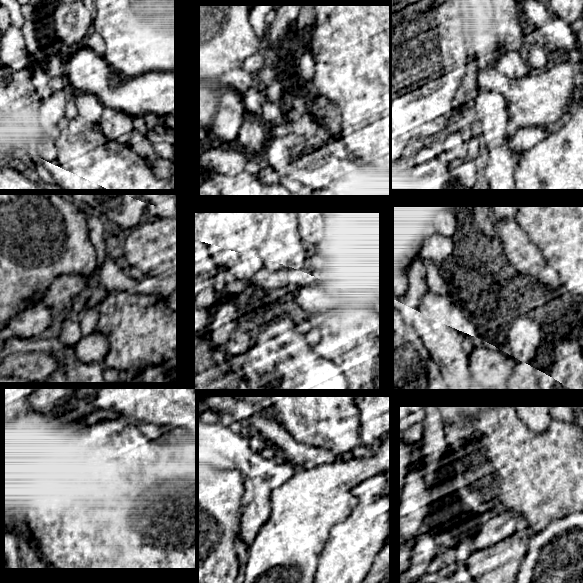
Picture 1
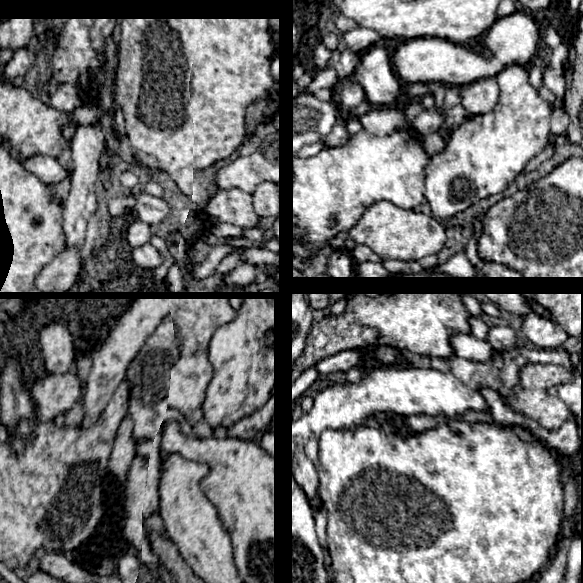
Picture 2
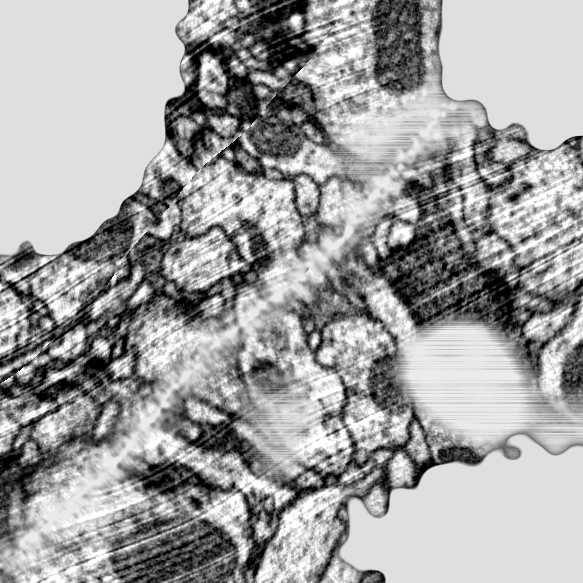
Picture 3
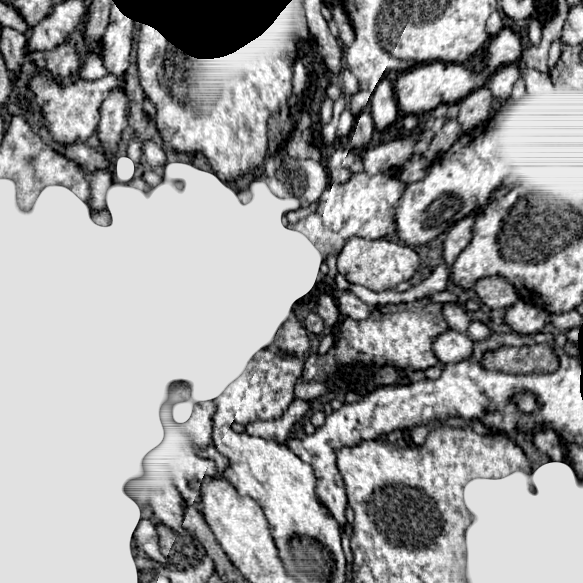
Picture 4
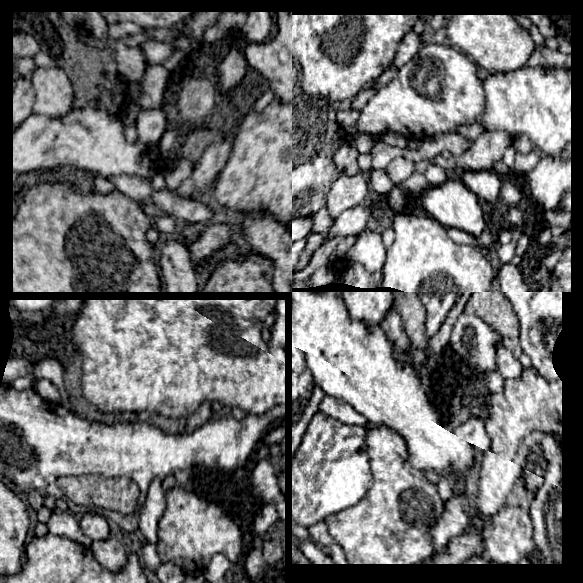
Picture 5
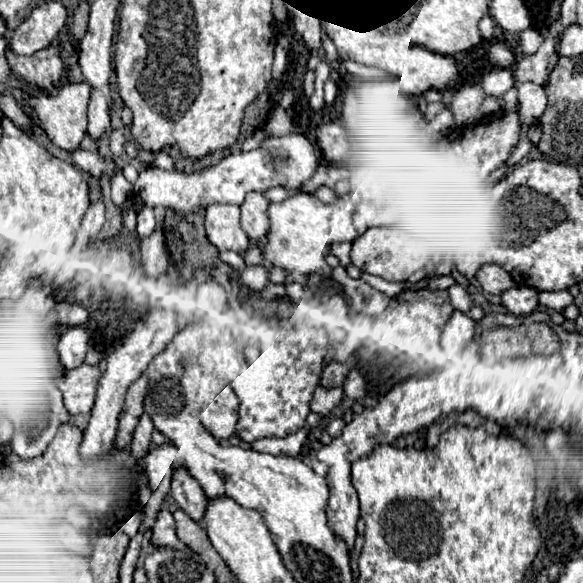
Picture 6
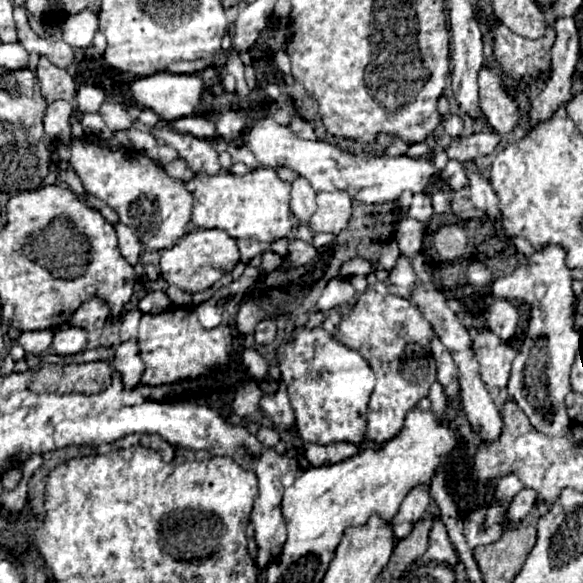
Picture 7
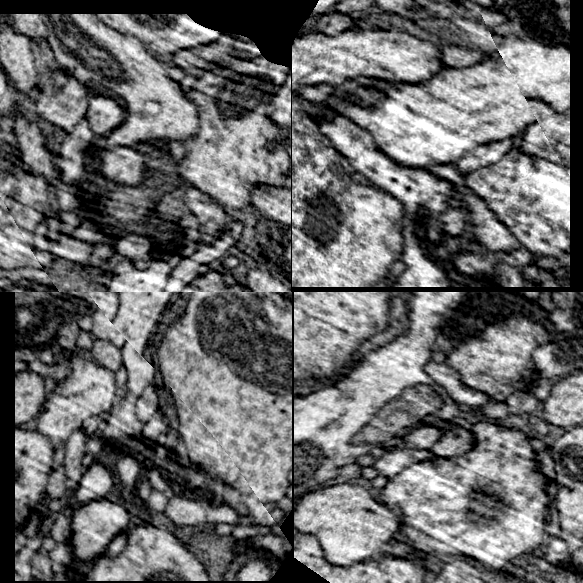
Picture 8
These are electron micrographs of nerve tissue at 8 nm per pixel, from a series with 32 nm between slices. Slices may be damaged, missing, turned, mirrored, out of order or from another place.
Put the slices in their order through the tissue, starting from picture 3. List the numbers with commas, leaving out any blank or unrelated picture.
3, 2, 1, 4, 6, 7, 5, 8

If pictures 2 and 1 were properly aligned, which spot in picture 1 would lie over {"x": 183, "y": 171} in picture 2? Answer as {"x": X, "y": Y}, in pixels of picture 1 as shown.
{"x": 396, "y": 137}

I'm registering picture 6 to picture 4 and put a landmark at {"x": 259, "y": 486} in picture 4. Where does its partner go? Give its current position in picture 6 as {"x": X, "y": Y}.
{"x": 264, "y": 498}

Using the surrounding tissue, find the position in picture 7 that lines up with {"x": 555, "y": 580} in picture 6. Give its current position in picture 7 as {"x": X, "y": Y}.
{"x": 20, "y": 579}

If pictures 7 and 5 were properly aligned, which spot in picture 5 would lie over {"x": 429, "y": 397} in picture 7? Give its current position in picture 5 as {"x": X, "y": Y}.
{"x": 436, "y": 479}

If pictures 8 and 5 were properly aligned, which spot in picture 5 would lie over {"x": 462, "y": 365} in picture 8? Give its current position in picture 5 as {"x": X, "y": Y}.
{"x": 173, "y": 504}

